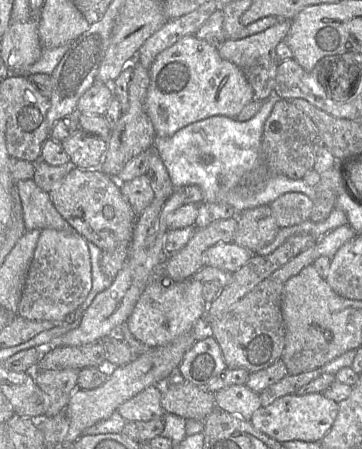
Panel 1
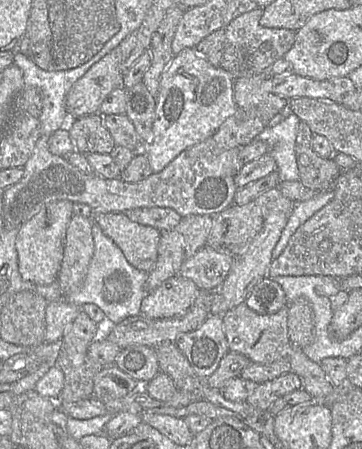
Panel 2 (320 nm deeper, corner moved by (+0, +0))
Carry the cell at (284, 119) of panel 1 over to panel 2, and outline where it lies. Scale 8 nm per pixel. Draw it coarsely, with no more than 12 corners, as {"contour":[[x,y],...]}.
{"contour":[[304,122],[296,129],[300,181],[329,191],[342,170],[333,158],[312,148],[314,133]]}

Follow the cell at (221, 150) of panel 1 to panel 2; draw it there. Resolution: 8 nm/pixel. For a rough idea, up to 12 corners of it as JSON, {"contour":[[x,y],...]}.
{"contour":[[292,113],[257,139],[268,145],[280,183],[300,180]]}

